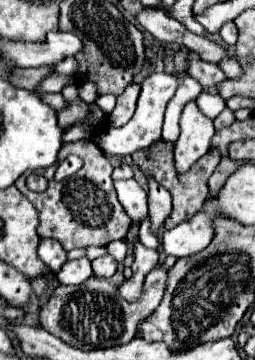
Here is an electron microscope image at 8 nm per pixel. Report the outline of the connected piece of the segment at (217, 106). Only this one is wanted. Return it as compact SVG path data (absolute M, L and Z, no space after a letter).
M201 92L196 102L201 112L212 120L226 108L226 101L215 93Z

